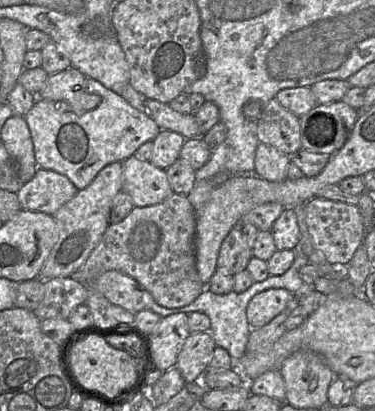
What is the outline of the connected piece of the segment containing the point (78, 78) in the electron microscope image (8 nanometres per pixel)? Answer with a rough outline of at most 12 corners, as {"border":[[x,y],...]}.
{"border":[[74,67],[49,75],[37,98],[68,103],[82,115],[101,97]]}

